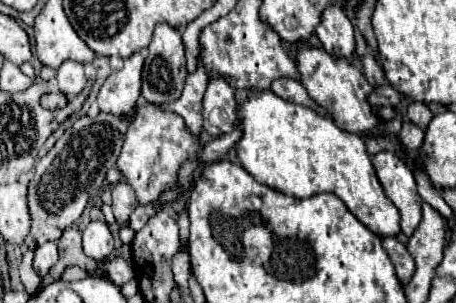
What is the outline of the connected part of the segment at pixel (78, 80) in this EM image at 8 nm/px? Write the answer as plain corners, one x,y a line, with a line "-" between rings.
64,61
56,73
56,79
64,95
78,95
88,81
84,75
84,65
76,61

